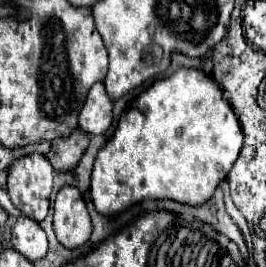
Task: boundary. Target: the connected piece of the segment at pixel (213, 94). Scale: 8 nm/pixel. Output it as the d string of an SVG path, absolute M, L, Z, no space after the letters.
M180 67L174 75L164 77L160 81L156 81L150 89L146 89L120 117L118 127L114 131L114 135L106 141L106 145L98 151L96 161L94 161L94 171L92 171L92 187L90 187L90 195L94 201L94 207L98 213L102 215L116 215L126 211L128 207L132 207L134 203L140 203L144 199L174 199L178 203L186 203L186 205L202 205L210 199L210 195L214 195L214 189L218 187L220 181L226 179L230 167L234 165L238 153L242 147L242 131L240 131L240 123L230 107L230 103L222 97L222 89L218 87L218 83L214 83L212 77L208 77L204 71L200 69L192 69L192 67Z

